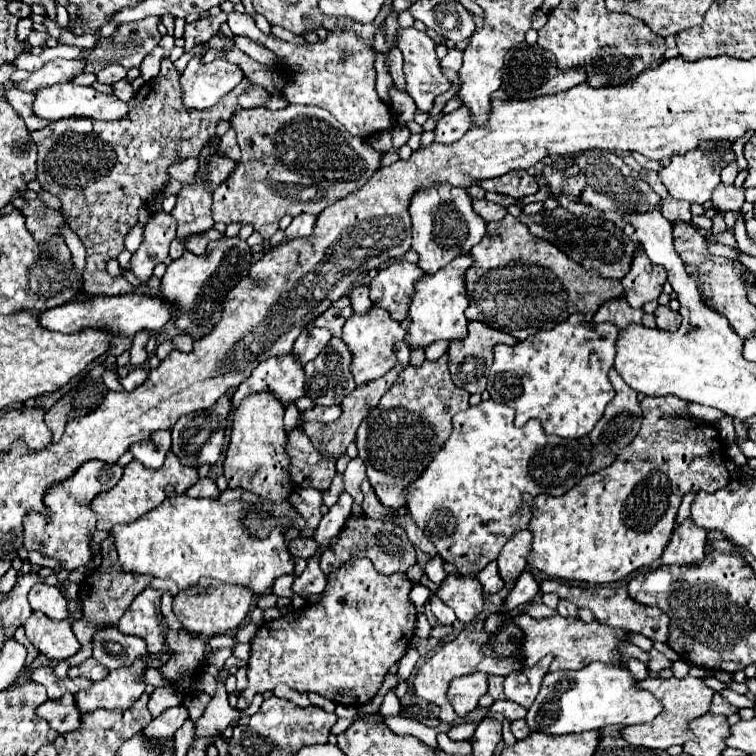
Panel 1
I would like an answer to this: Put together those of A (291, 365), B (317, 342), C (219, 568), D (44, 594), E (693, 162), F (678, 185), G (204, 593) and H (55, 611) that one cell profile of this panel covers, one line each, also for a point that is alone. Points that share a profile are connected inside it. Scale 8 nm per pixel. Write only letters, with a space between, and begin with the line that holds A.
A
B
C
D H
E F
G

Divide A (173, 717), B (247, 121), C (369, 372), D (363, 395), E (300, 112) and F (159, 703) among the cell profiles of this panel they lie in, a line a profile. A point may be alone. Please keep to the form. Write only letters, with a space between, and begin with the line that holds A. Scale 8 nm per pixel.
A
B E
C
D
F

